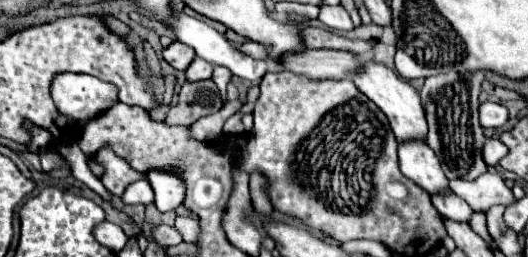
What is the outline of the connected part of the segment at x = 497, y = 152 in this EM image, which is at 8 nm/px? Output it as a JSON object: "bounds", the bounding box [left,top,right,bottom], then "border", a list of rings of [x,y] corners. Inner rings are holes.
{"bounds":[482,139,508,165],"border":[[[488,139],[484,143],[484,149],[482,149],[482,157],[486,161],[486,165],[498,165],[498,161],[506,155],[508,147],[504,143],[500,143],[500,139]]]}

